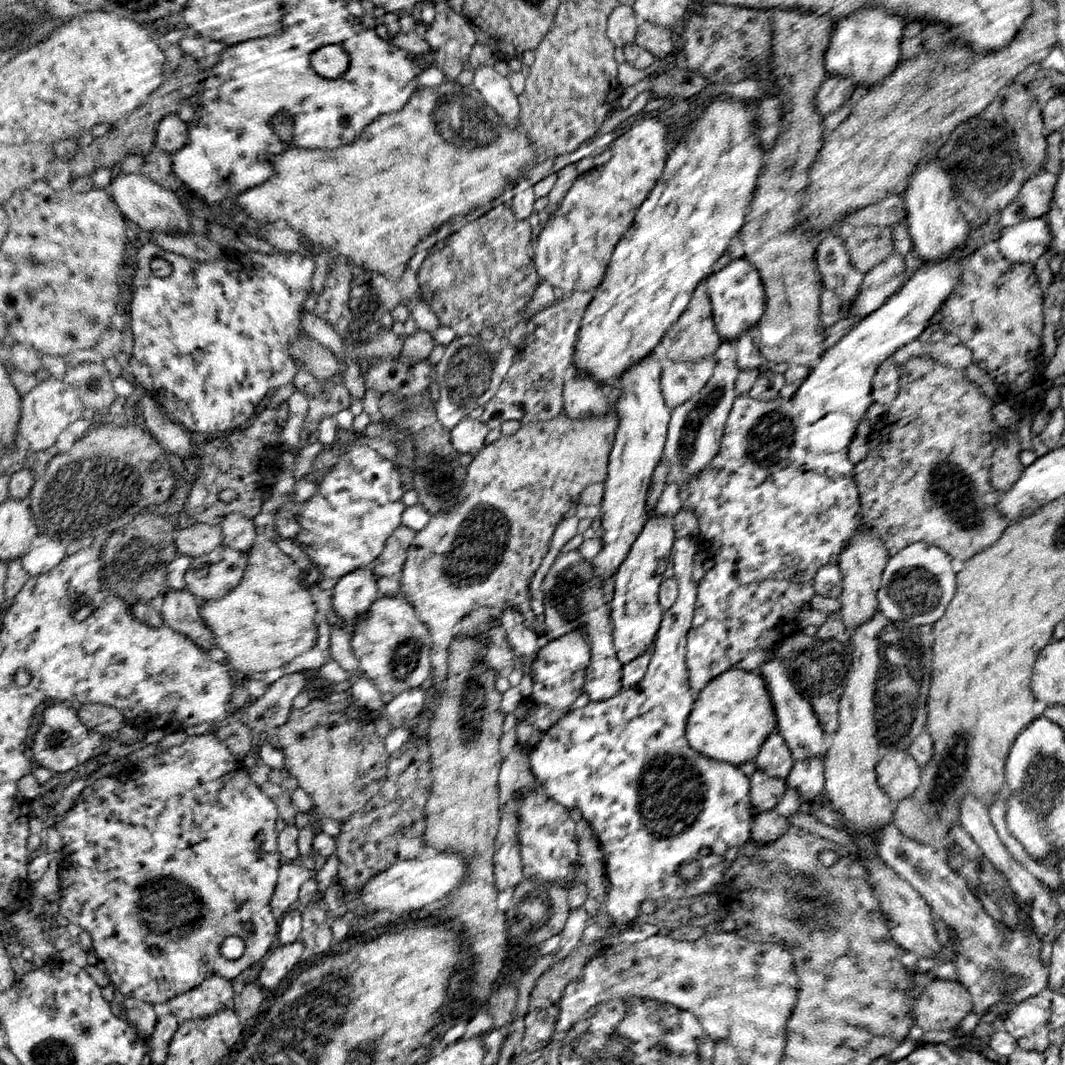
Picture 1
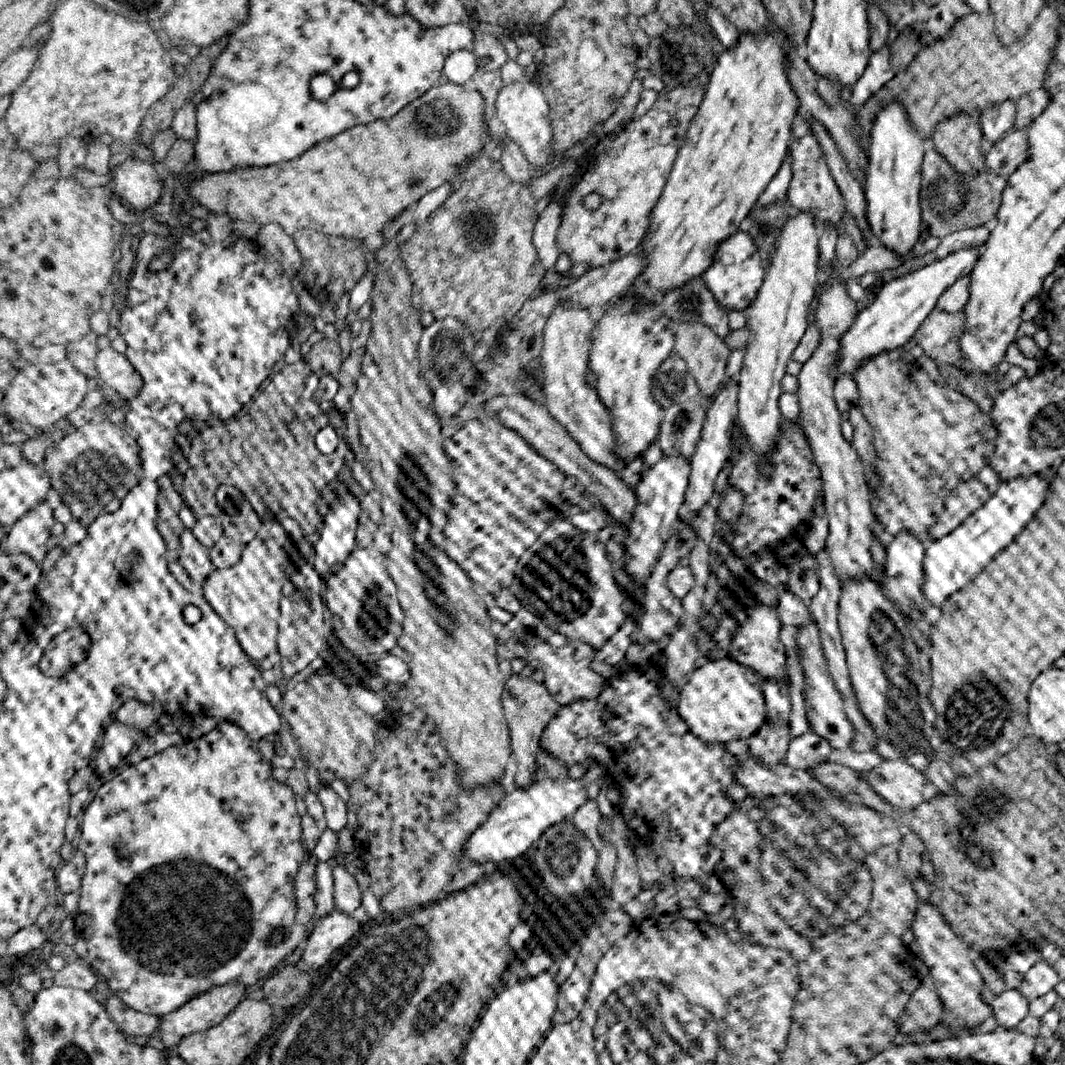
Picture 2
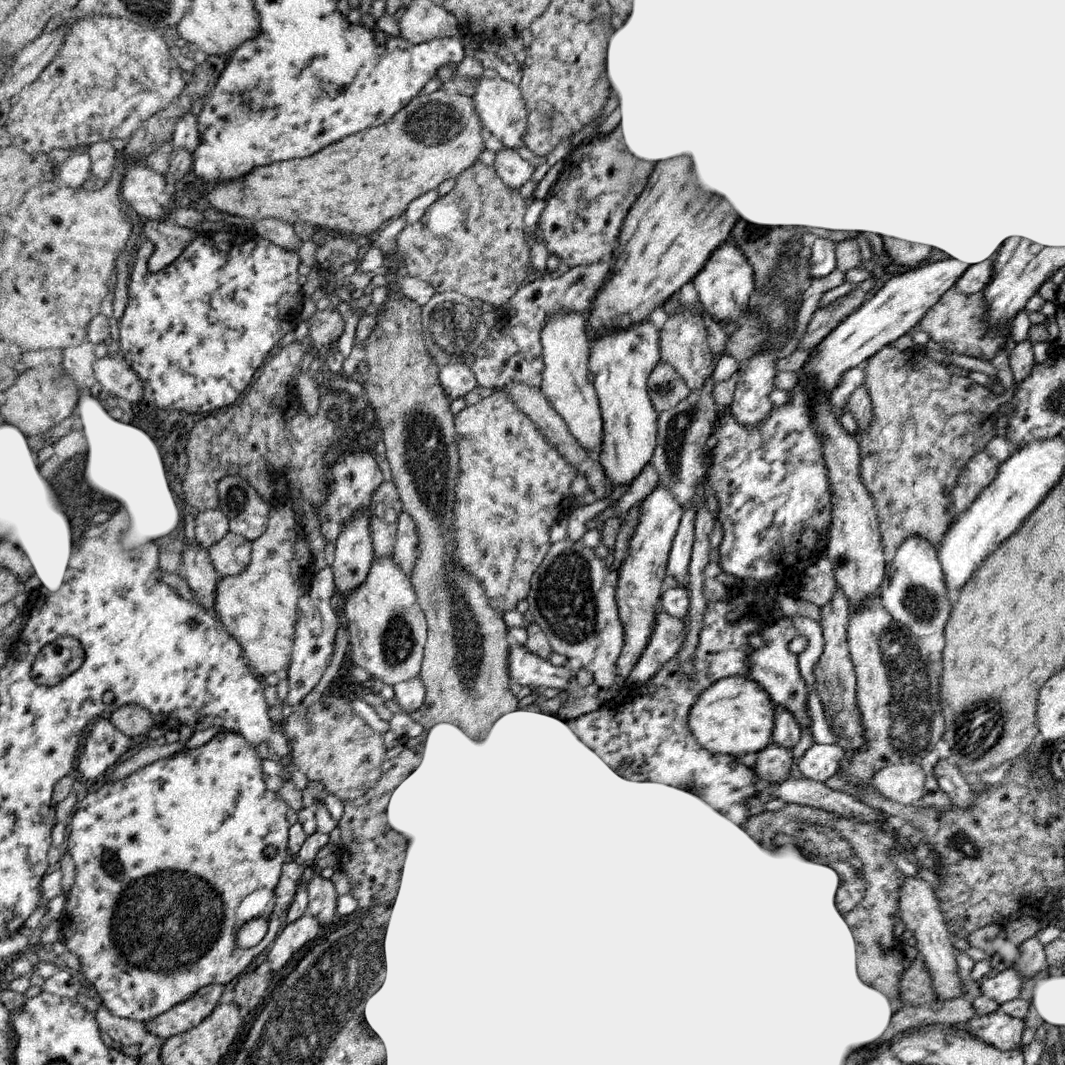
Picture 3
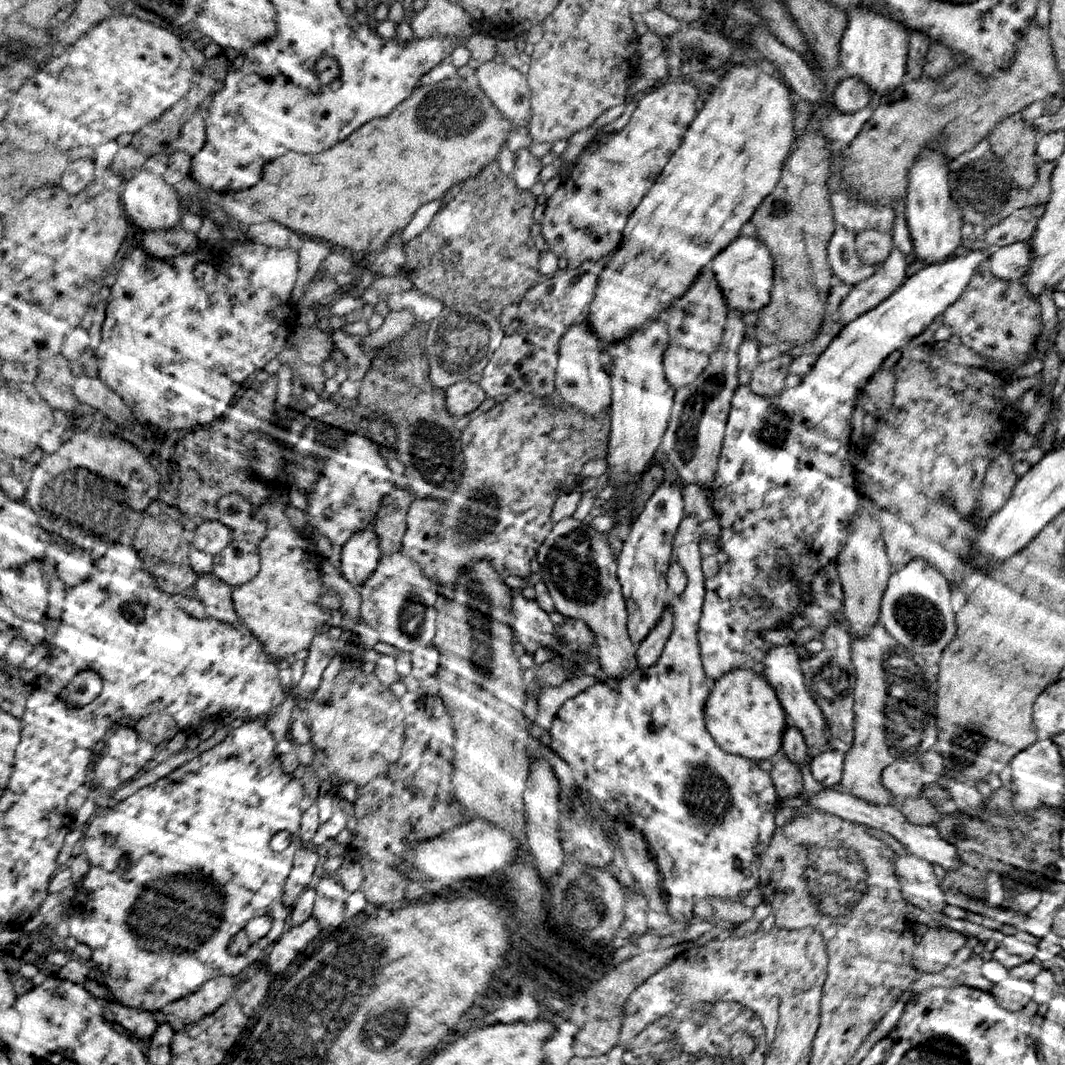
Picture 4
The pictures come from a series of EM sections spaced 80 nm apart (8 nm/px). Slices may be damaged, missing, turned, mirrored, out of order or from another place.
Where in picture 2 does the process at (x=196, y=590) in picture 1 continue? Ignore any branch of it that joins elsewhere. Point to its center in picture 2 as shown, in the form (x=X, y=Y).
(x=226, y=553)

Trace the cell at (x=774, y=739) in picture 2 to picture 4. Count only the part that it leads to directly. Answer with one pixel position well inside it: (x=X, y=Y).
(x=787, y=778)

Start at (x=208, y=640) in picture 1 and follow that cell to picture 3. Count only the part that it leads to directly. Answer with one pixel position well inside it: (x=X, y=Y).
(x=199, y=573)

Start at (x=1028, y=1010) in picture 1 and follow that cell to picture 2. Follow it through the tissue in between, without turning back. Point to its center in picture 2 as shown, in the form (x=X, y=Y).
(x=1009, y=1009)

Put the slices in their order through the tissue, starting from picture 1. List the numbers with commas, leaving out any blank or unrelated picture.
1, 4, 3, 2

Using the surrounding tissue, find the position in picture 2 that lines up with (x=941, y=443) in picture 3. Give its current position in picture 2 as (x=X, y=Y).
(x=937, y=464)

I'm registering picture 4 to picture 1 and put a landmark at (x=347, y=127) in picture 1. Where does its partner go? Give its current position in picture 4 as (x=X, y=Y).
(x=339, y=132)

